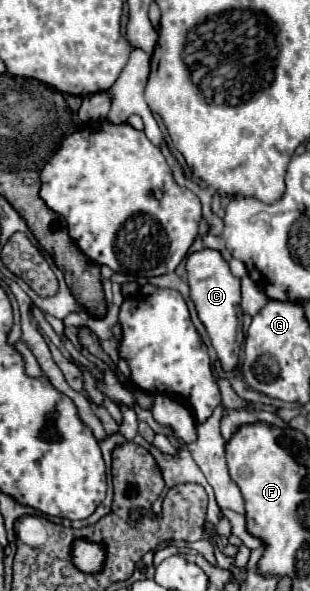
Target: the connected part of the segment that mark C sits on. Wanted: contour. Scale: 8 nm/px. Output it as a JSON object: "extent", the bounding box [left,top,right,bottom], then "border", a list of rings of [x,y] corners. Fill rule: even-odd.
{"extent":[186,248,245,370],"border":[[[214,248],[192,252],[186,258],[186,274],[188,274],[188,284],[190,284],[190,298],[196,306],[198,318],[202,320],[202,324],[208,330],[208,336],[212,338],[212,346],[218,354],[218,360],[222,362],[224,370],[234,370],[238,365],[238,356],[240,356],[245,338],[240,316],[238,316],[240,278],[232,276],[228,262]]]}

